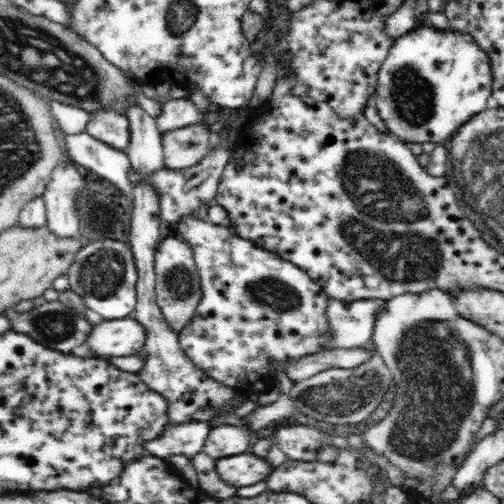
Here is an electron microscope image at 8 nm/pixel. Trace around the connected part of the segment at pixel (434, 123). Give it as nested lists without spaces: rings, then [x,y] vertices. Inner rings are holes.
[[[423,21],[416,28],[393,40],[380,70],[377,72],[377,87],[372,104],[376,113],[385,122],[389,132],[407,142],[434,142],[450,138],[476,113],[486,109],[486,100],[491,95],[491,66],[488,58],[465,32],[443,31],[430,27]]]

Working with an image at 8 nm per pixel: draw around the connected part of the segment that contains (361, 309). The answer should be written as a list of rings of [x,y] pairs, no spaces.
[[[382,299],[341,301],[327,300],[325,317],[330,327],[330,338],[325,350],[361,347],[372,338],[375,316],[385,307]]]

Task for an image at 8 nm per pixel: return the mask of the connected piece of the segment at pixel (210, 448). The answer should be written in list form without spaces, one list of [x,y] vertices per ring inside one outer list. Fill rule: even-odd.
[[[229,424],[212,427],[203,443],[203,451],[214,460],[248,453],[250,430]]]

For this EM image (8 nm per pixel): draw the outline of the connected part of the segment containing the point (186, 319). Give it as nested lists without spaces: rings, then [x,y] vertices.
[[[175,237],[163,239],[155,253],[155,299],[168,328],[178,334],[191,324],[197,306],[202,298],[200,275],[197,270],[193,251]]]

